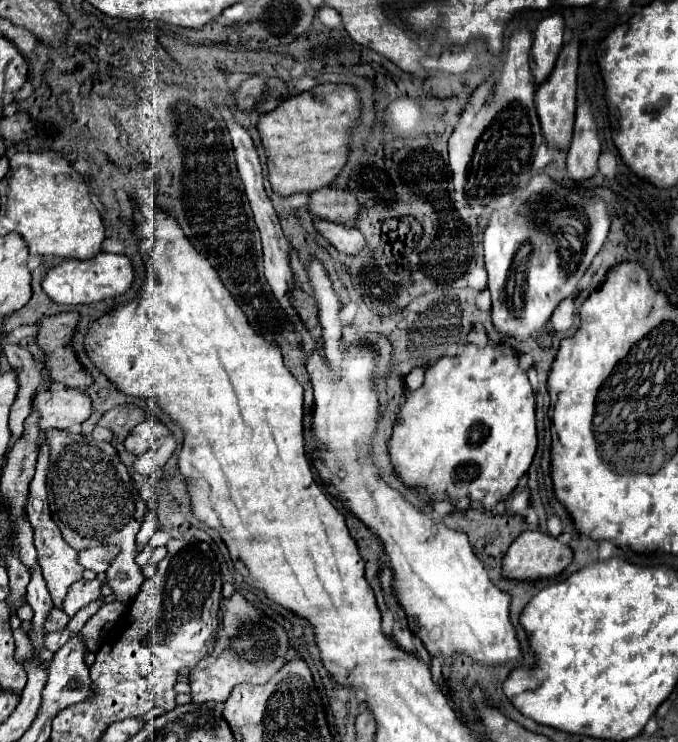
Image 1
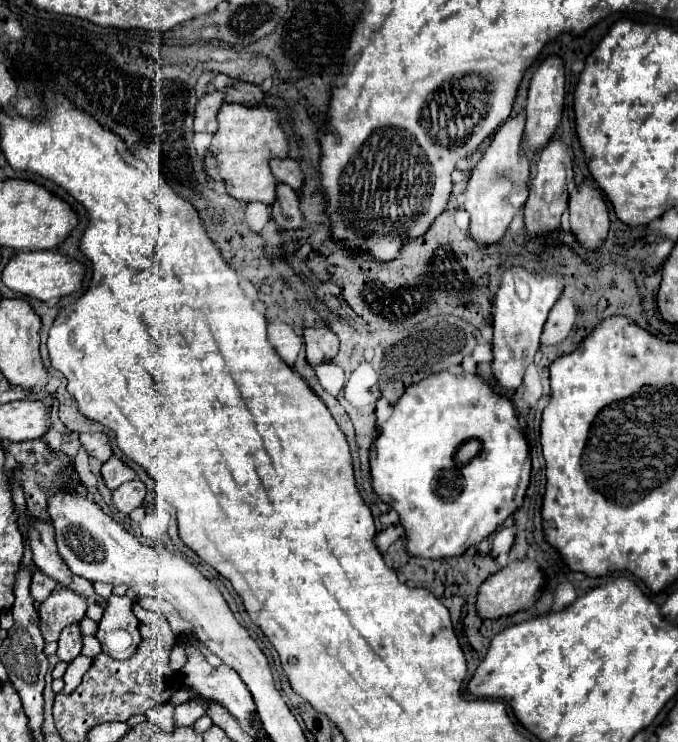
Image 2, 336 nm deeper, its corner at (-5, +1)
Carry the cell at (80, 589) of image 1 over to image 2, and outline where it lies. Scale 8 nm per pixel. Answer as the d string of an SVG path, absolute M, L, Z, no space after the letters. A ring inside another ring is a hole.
M56 588L50 598L38 608L40 614L40 628L46 642L58 640L58 634L64 626L76 624L86 614L86 598L76 594L74 590Z

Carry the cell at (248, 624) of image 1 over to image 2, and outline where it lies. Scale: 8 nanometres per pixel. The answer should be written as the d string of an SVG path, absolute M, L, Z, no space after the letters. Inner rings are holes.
M188 700L174 708L176 726L192 726L198 718L202 718L208 710L208 704L202 700Z

